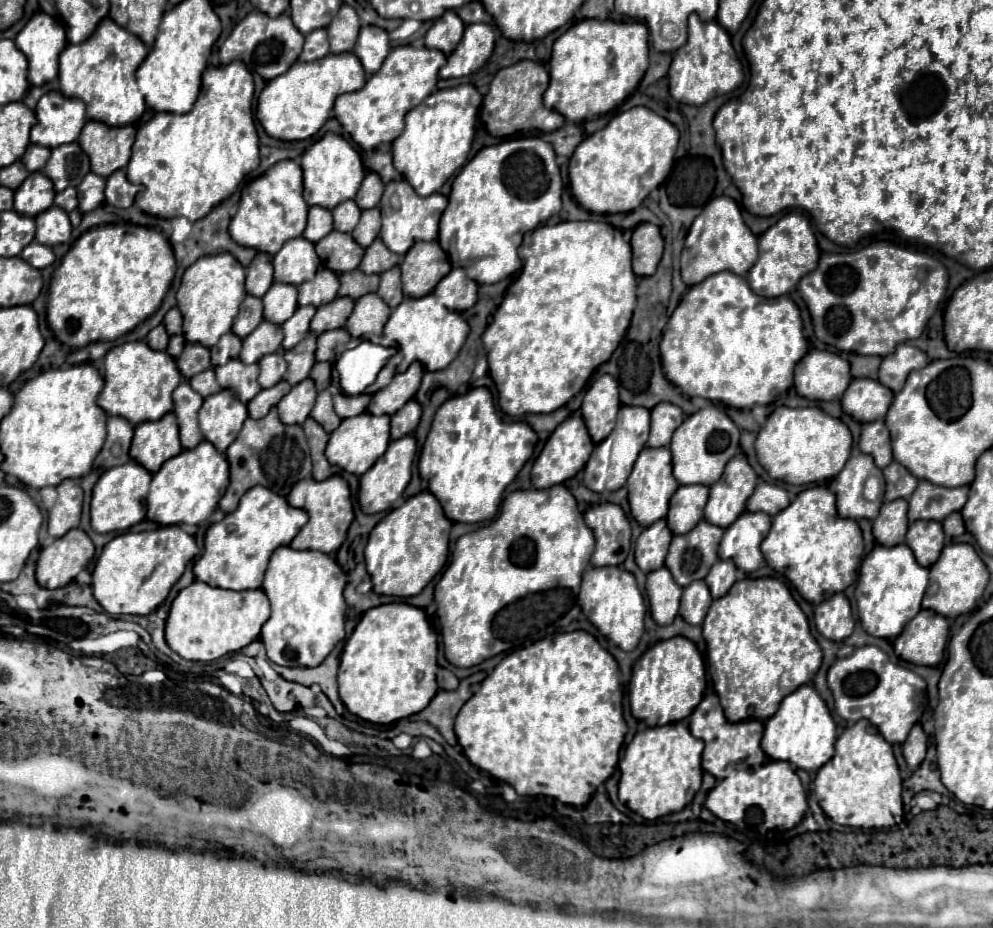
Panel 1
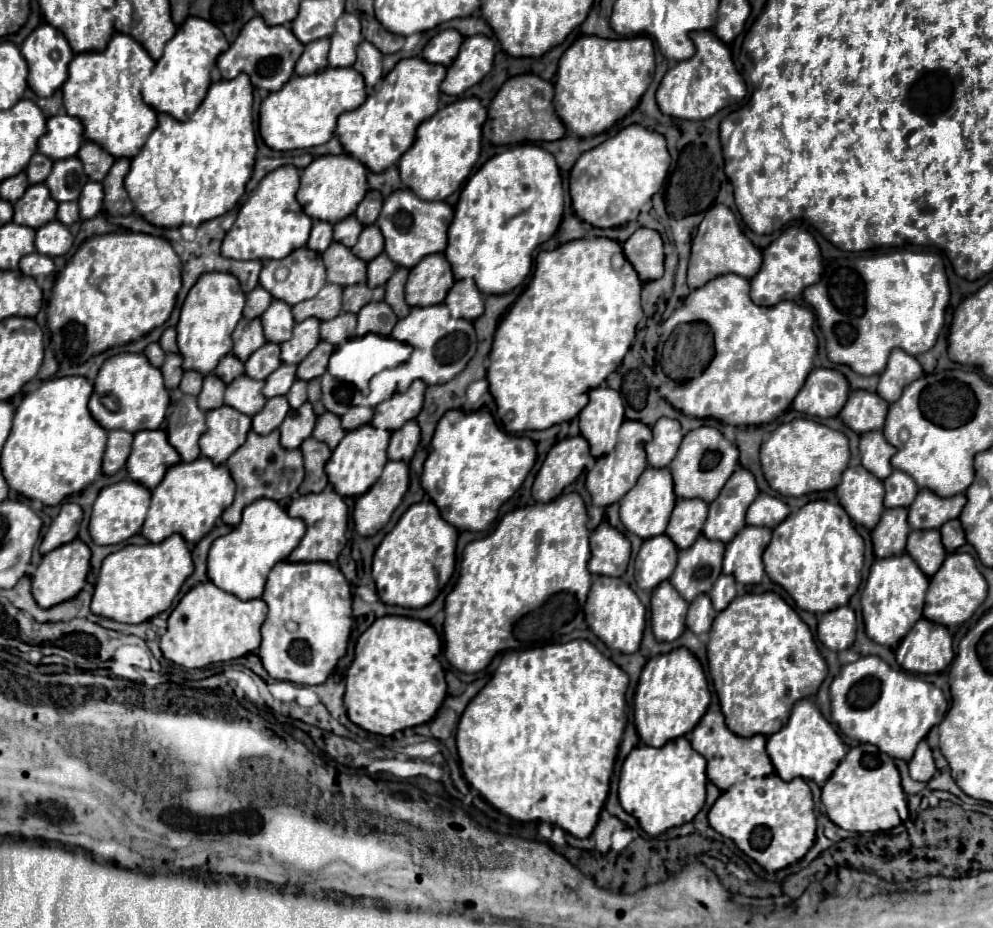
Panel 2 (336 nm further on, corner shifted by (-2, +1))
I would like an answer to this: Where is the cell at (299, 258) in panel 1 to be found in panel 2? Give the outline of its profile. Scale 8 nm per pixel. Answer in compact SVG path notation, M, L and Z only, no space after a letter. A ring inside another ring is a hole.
M307 247L295 249L293 253L289 253L285 259L279 261L267 261L261 269L259 275L259 285L265 287L275 299L281 299L289 305L297 305L305 299L311 299L313 295L317 295L317 291L325 285L325 265L323 259L317 251L311 251Z

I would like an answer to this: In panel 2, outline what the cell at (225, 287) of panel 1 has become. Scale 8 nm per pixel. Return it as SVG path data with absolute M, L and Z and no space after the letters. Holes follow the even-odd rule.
M205 273L197 279L197 283L189 289L185 303L181 307L181 319L177 323L177 345L179 353L185 359L185 369L211 373L217 367L221 355L231 353L233 341L231 333L237 321L243 317L245 293L241 291L239 279L229 273Z

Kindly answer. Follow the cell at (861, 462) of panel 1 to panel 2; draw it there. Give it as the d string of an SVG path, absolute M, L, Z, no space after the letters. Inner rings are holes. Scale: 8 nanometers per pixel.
M847 467L843 481L835 489L839 503L845 507L853 523L873 529L883 513L883 481L865 467Z

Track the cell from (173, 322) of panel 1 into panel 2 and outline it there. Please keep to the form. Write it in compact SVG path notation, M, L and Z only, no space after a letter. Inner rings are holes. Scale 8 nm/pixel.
M167 327L167 329L163 331L159 343L161 343L161 347L163 347L165 353L179 351L179 349L177 349L177 331L175 331L175 327Z

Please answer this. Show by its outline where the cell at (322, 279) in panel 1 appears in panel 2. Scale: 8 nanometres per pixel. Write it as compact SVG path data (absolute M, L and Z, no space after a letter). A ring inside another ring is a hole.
M327 283L313 299L293 305L295 321L307 319L307 317L317 317L319 321L337 317L341 313L341 293L343 293L341 287Z

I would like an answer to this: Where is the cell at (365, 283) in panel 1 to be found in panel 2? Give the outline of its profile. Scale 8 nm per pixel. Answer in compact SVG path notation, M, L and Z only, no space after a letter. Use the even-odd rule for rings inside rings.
M365 283L349 285L343 289L343 311L357 313L365 303L383 301L383 295L385 295L385 287L369 289Z

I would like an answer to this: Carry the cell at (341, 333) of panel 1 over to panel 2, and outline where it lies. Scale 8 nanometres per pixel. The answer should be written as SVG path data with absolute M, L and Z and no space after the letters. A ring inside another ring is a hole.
M319 341L317 347L297 365L297 379L311 381L315 377L321 377L327 371L329 355L335 351L335 347L327 341Z

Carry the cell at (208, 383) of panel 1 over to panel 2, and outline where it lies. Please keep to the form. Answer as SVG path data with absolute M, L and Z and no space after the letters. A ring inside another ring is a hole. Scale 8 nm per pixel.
M209 373L209 375L205 375L203 389L197 395L197 401L201 403L203 411L211 411L213 407L223 405L223 393L225 393L225 383L221 379L217 379L217 375Z

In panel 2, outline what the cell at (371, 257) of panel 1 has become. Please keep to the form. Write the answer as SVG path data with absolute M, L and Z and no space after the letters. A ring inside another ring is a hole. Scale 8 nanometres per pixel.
M377 255L373 261L367 263L367 285L369 287L377 287L377 285L383 285L395 271L395 263L385 255Z

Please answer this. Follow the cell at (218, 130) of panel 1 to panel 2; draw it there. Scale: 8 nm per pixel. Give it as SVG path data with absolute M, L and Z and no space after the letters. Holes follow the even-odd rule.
M239 73L235 79L211 83L207 97L187 121L177 121L167 113L159 113L157 127L151 131L141 151L131 159L131 169L125 177L125 189L137 215L157 227L199 227L201 223L231 211L253 175L257 143L252 107L253 85L249 75Z

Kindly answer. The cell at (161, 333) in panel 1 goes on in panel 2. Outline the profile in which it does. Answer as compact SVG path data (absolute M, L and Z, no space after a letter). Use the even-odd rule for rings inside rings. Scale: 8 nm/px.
M149 343L143 353L145 353L147 359L153 363L153 367L161 367L161 363L163 363L163 359L165 359L165 351L161 349L159 343Z

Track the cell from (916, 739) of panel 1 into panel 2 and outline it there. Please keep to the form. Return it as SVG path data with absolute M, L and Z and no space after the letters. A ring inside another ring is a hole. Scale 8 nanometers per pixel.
M925 739L917 745L915 755L909 761L909 773L911 773L911 779L915 779L915 781L929 781L935 773L935 763L933 763L933 757L931 757L931 749L929 749Z

